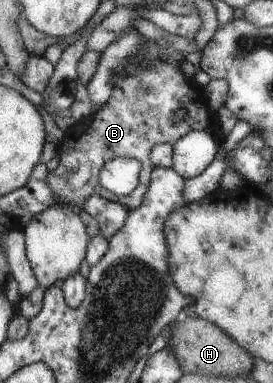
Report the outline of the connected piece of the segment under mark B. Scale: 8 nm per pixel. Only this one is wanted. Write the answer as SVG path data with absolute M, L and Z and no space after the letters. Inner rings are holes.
M145 40L142 50L133 57L128 57L124 64L129 64L116 71L112 79L112 91L107 102L104 102L93 114L76 121L72 130L68 133L69 138L61 142L61 146L56 147L56 156L59 163L53 170L47 171L46 181L51 192L56 196L57 205L67 205L71 210L79 212L82 202L90 195L106 198L125 205L129 210L139 206L143 195L148 187L152 164L150 163L150 148L157 143L175 144L178 138L191 131L204 131L213 127L209 123L207 116L207 105L201 98L197 85L179 69L179 62L183 61L184 55L181 52L173 51L172 48L157 45L151 40ZM145 59L153 60L152 65L145 63ZM175 107L183 108L185 116L175 124L169 124L169 116L175 110ZM115 157L125 159L135 159L140 162L141 168L138 172L137 186L129 193L123 196L117 196L107 192L99 184L98 172L105 162Z

